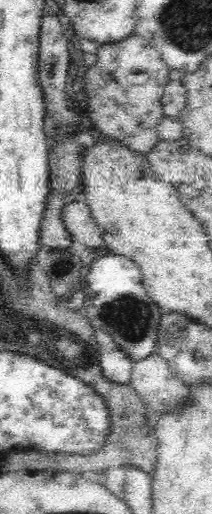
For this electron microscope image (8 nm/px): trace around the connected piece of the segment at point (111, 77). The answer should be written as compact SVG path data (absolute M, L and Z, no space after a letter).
M139 32L124 38L121 42L102 44L96 54L97 62L88 67L83 80L89 97L89 118L104 138L118 142L131 152L147 154L160 141L156 126L165 117L160 98L170 81L170 68L160 59L159 53L145 35Z

